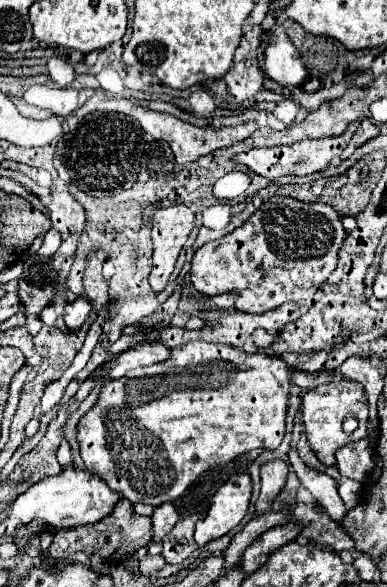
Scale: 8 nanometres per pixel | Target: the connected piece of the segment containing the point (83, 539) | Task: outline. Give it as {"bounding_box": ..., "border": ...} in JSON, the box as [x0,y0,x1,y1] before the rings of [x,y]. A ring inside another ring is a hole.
{"bounding_box":[46,502,152,564],"border":[[[122,502],[118,504],[118,508],[114,508],[114,512],[110,516],[106,516],[106,520],[100,520],[96,524],[88,524],[88,526],[78,526],[78,528],[62,528],[54,534],[54,542],[50,546],[50,552],[48,552],[48,558],[46,558],[46,564],[48,560],[54,556],[58,558],[60,562],[64,558],[68,558],[70,554],[74,552],[86,552],[86,554],[100,554],[104,560],[118,560],[120,556],[124,554],[130,554],[130,552],[136,552],[140,546],[146,546],[148,542],[152,540],[152,520],[148,516],[138,516],[132,512],[132,506],[128,502]]]}

